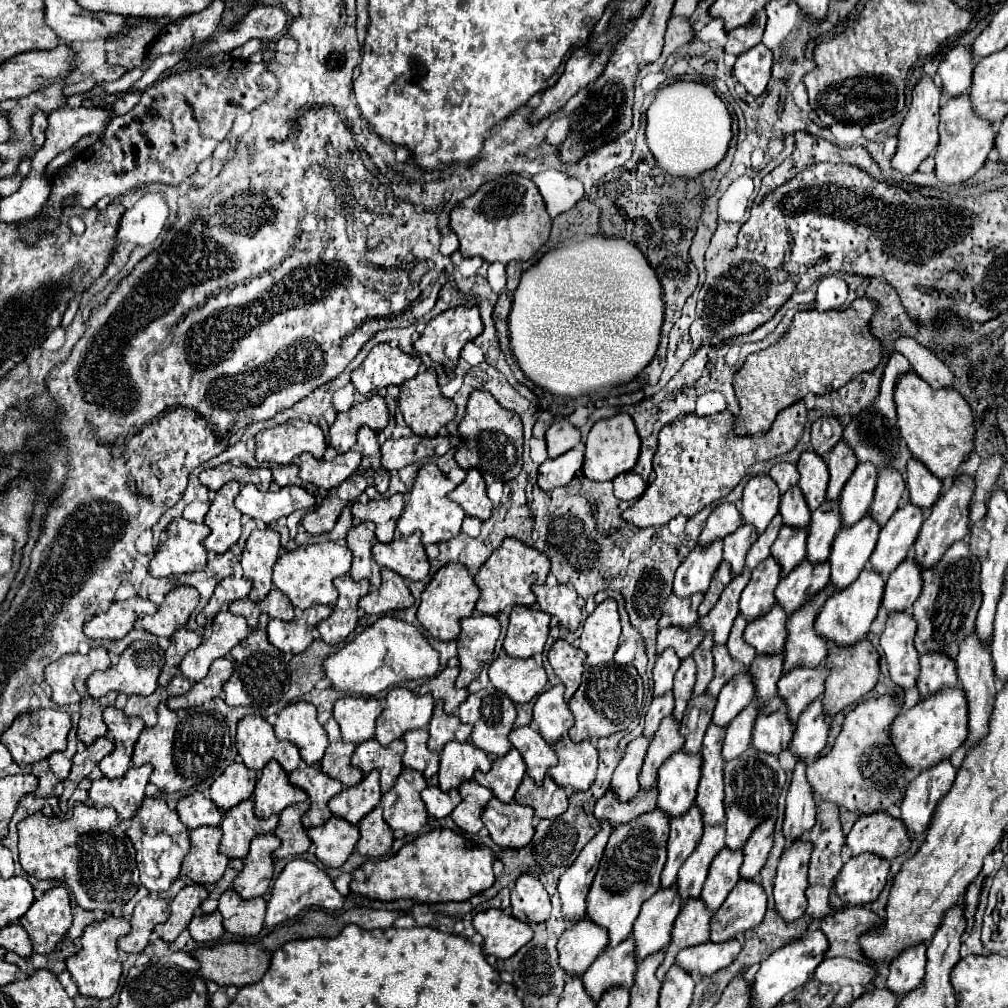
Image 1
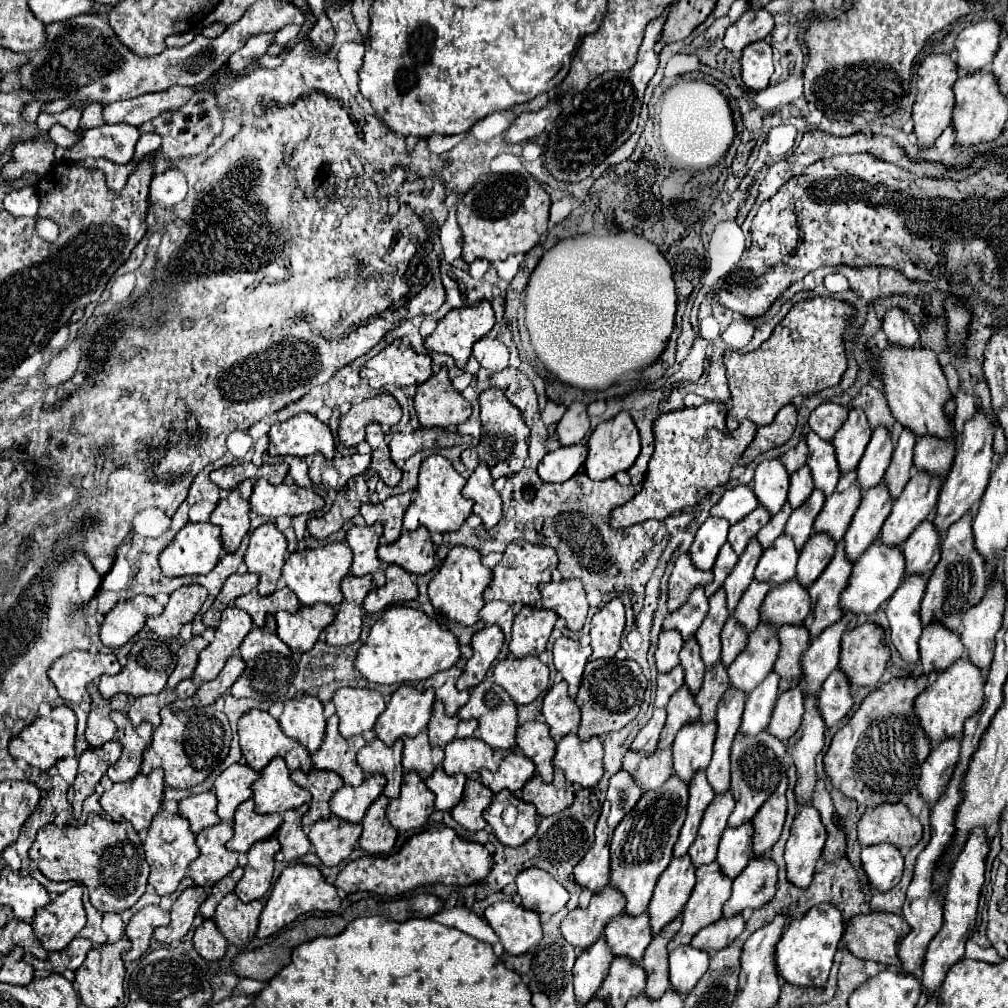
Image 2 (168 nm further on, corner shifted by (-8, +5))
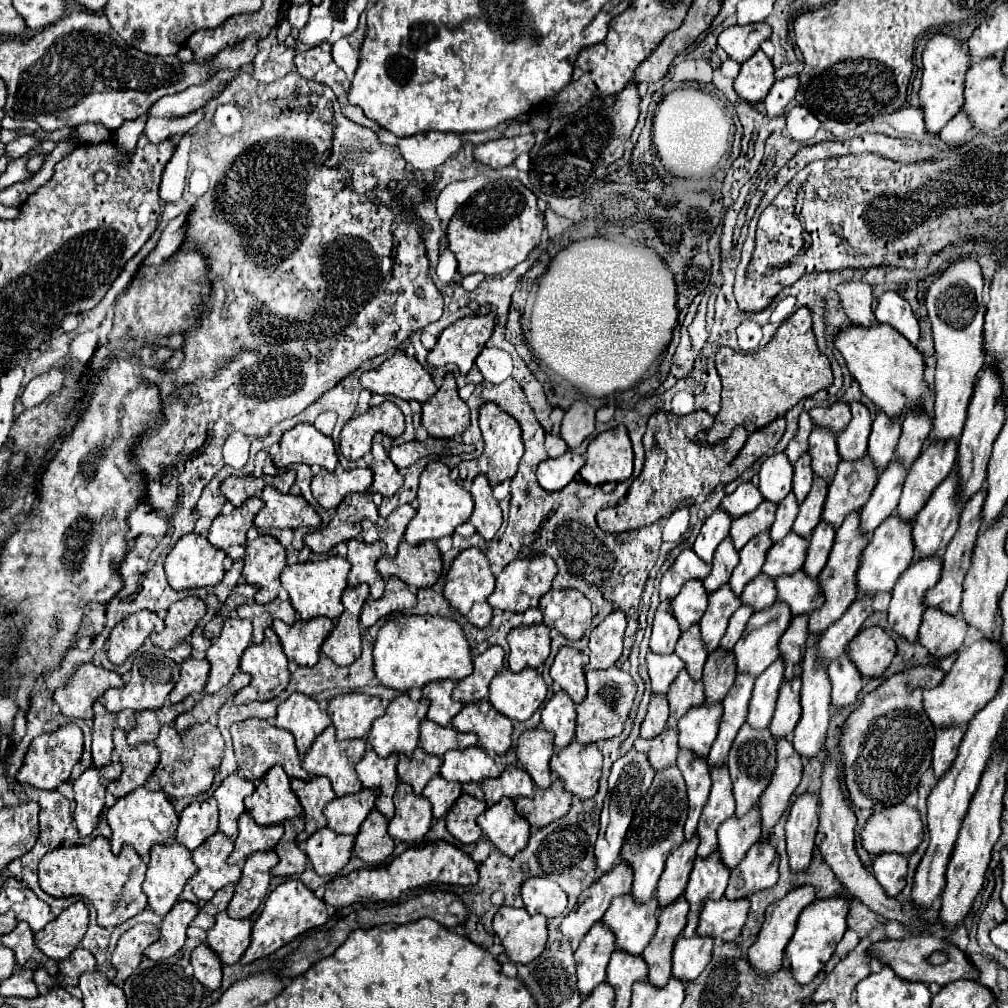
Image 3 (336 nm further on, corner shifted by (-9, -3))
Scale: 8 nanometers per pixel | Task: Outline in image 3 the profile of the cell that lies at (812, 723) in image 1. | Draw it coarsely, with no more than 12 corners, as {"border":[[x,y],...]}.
{"border":[[846,652],[832,660],[832,706],[854,704],[862,676]]}

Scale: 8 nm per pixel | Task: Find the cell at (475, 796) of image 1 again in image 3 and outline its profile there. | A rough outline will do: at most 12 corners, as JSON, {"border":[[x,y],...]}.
{"border":[[462,794],[446,814],[446,830],[462,844],[482,836],[476,818],[486,810]]}

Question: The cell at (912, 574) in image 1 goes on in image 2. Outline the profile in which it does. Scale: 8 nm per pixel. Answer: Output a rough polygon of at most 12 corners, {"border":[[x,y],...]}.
{"border":[[931,520],[903,544],[905,576],[929,578],[941,534]]}

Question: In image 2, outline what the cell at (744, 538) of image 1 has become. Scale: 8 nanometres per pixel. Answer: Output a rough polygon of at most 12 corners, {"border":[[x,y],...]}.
{"border":[[763,506],[731,526],[729,544],[737,556],[769,522]]}

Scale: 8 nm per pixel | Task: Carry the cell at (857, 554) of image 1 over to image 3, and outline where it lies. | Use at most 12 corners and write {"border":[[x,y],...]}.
{"border":[[884,468],[860,524],[872,534],[896,510],[908,468]]}

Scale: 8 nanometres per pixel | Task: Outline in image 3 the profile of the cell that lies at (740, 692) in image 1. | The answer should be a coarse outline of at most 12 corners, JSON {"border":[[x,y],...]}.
{"border":[[754,612],[734,646],[738,672],[760,676],[780,656],[792,614]]}

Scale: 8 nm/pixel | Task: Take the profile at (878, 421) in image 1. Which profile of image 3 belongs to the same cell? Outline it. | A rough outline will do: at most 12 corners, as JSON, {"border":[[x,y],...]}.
{"border":[[894,290],[878,298],[874,316],[890,324],[912,344],[918,342],[918,320],[910,304]]}

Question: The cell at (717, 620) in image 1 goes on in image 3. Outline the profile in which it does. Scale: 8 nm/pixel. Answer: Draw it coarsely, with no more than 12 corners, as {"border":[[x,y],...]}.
{"border":[[768,532],[742,550],[730,588],[740,594],[756,578],[772,546]]}

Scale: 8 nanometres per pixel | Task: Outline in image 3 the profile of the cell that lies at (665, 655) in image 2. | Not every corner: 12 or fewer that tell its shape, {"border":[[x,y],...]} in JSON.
{"border":[[670,600],[656,608],[652,652],[674,652],[682,630],[670,612]]}

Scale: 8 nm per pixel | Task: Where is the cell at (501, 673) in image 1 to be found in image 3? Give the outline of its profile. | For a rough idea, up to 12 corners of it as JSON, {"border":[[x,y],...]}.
{"border":[[508,668],[490,684],[490,704],[516,722],[546,698],[536,670]]}

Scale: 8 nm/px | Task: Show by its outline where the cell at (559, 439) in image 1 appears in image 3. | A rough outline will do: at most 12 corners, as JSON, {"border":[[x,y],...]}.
{"border":[[586,400],[568,408],[560,430],[568,448],[594,432],[596,408]]}

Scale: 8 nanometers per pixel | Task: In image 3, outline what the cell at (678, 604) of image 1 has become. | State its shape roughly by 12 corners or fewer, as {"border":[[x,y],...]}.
{"border":[[682,550],[662,576],[660,598],[672,600],[688,580],[704,580],[710,566]]}

